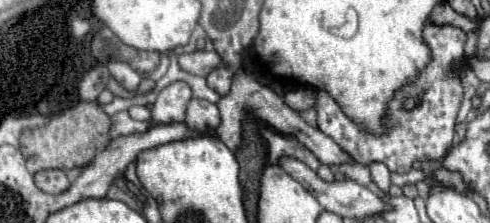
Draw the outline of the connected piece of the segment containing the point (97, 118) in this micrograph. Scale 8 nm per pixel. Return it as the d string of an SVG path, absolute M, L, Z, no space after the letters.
M79 101L51 117L47 125L37 129L25 129L21 133L21 147L27 159L27 169L31 173L37 173L41 169L69 171L73 167L87 167L95 159L95 155L101 153L111 141L109 137L111 119L97 107L99 107L97 103Z

